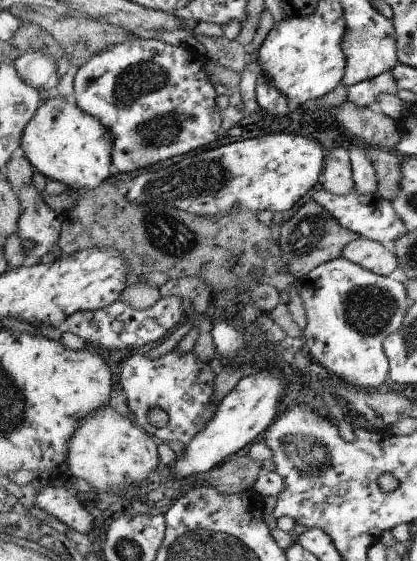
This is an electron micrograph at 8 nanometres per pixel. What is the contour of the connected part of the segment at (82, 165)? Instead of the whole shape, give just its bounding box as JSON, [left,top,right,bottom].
[22,95,114,190]

